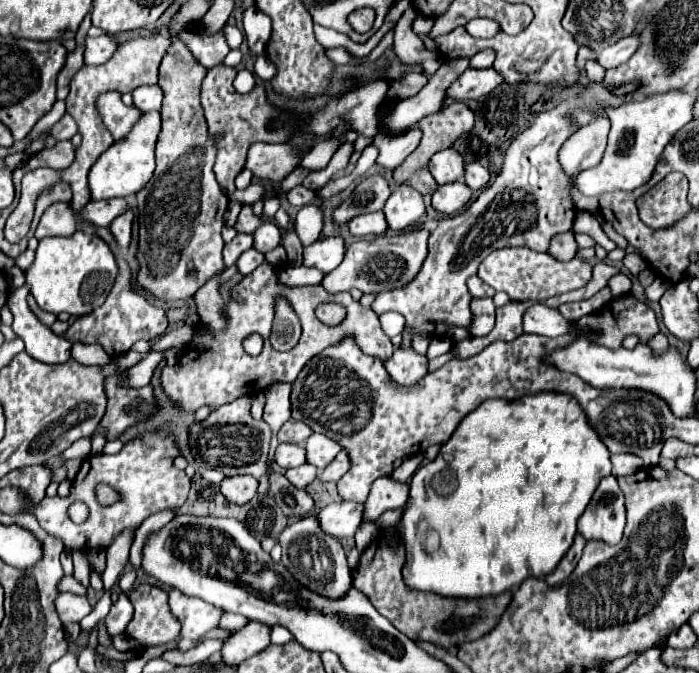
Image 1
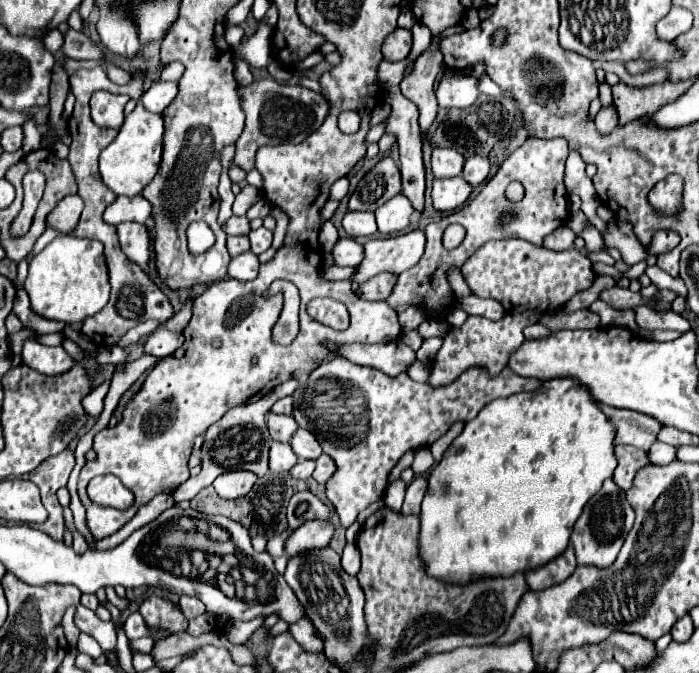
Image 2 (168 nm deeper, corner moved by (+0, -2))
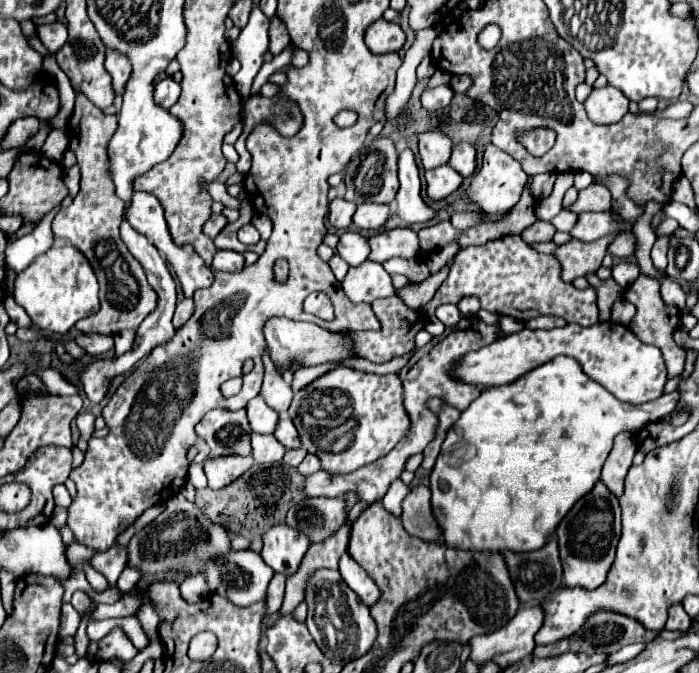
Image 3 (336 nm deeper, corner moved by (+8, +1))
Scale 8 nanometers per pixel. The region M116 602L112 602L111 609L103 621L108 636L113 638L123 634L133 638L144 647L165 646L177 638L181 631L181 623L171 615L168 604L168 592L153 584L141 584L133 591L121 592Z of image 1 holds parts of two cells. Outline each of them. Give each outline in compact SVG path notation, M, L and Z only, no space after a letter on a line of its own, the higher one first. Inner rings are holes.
M141 584L127 592L133 605L133 619L124 635L144 647L165 646L177 638L181 623L171 615L168 592L153 584Z
M121 592L118 599L112 602L111 609L108 610L103 621L106 632L111 638L125 633L129 621L133 619L134 608L127 593Z

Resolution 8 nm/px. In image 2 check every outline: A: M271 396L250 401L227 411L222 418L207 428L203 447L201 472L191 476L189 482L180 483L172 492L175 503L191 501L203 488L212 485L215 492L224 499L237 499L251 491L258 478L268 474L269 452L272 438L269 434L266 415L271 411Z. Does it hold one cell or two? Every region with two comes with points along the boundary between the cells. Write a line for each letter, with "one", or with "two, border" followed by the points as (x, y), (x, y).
A: two, border (258, 477), (250, 470), (229, 470), (221, 473), (212, 484)

